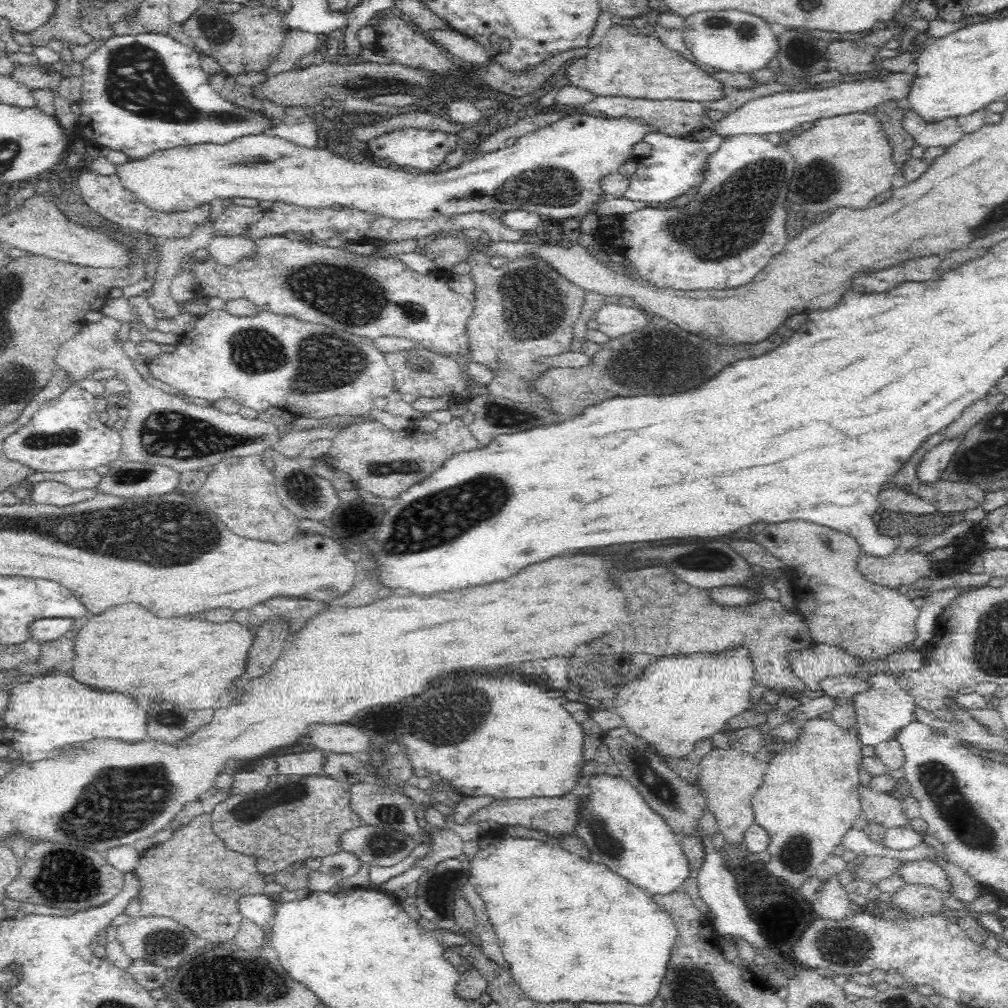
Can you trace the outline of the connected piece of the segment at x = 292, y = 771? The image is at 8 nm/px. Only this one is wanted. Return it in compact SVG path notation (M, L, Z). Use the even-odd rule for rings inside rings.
M314 748L316 752L302 752L302 754L288 754L278 756L277 773L296 776L316 775L323 776L325 765L325 753L320 748ZM324 752L324 754L322 754Z

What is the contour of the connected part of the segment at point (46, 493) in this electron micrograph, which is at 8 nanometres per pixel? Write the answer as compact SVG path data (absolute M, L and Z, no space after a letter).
M40 481L29 487L34 503L74 504L94 496L92 490L74 491L62 482Z

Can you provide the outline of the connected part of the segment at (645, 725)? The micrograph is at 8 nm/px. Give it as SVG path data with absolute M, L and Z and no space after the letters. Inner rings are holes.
M730 646L712 652L694 654L658 655L648 668L637 670L633 679L620 686L613 708L622 717L624 725L636 736L650 742L664 759L674 763L693 750L699 740L711 737L727 728L728 720L750 706L750 689L755 682L755 666L751 651L746 646Z

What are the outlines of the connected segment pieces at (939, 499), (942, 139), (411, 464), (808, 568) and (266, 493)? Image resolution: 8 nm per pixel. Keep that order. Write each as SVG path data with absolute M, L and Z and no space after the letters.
M891 479L884 482L883 490L905 490L907 494L915 496L932 504L936 510L942 513L963 513L968 506L981 505L985 499L986 492L968 482L952 482L943 479L936 482L916 482L917 486L910 489L896 485Z
M910 110L905 111L903 127L915 140L915 144L924 148L930 148L930 146L949 147L964 135L956 118L929 123Z
M453 417L449 423L440 424L438 429L432 433L420 433L413 428L391 431L380 421L374 420L367 423L354 423L340 430L331 440L331 447L321 459L336 470L346 472L356 488L370 492L378 498L398 500L400 494L404 494L406 490L410 490L412 486L438 471L448 459L472 449L480 449L480 444L478 444L470 429L464 425L464 421L458 417Z
M806 521L768 523L763 532L753 536L780 560L781 567L800 574L798 580L802 582L798 588L808 592L808 600L806 604L798 604L798 608L804 614L814 644L837 646L862 659L879 659L898 651L906 652L916 642L919 608L906 594L872 584L858 573L856 558L861 548L854 538Z
M262 455L230 457L220 461L208 474L204 486L198 490L195 498L206 508L210 508L228 526L228 530L240 536L284 542L284 538L292 538L300 531L300 520L281 504L274 477L264 465Z

